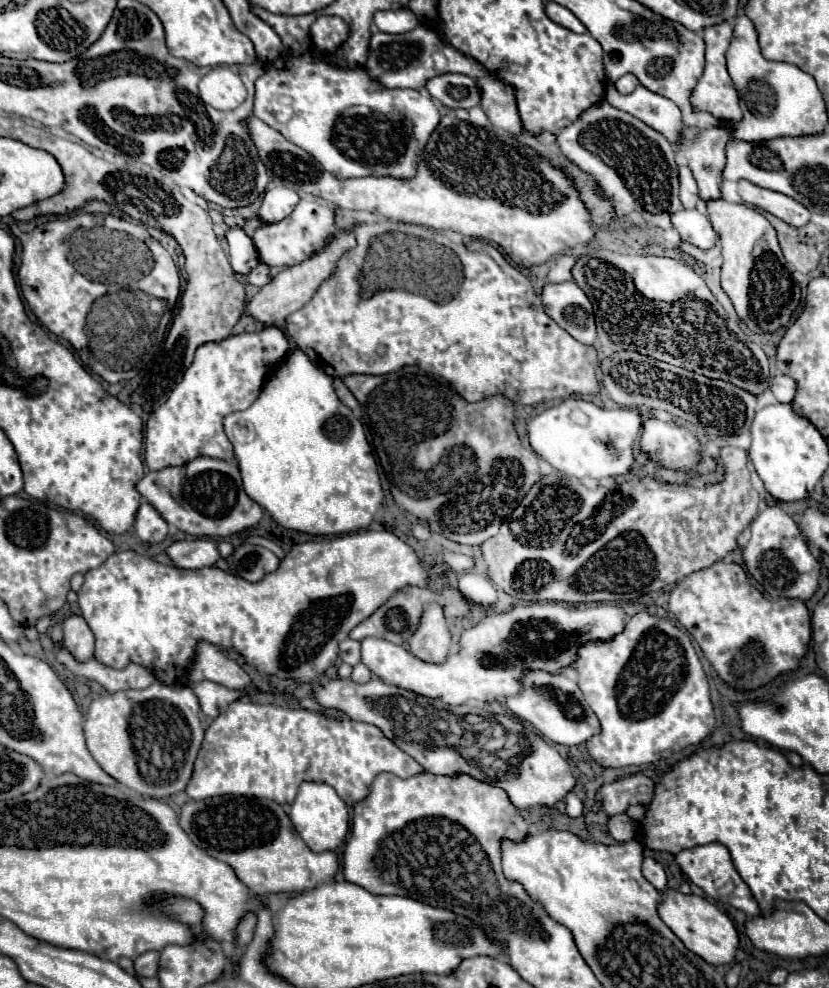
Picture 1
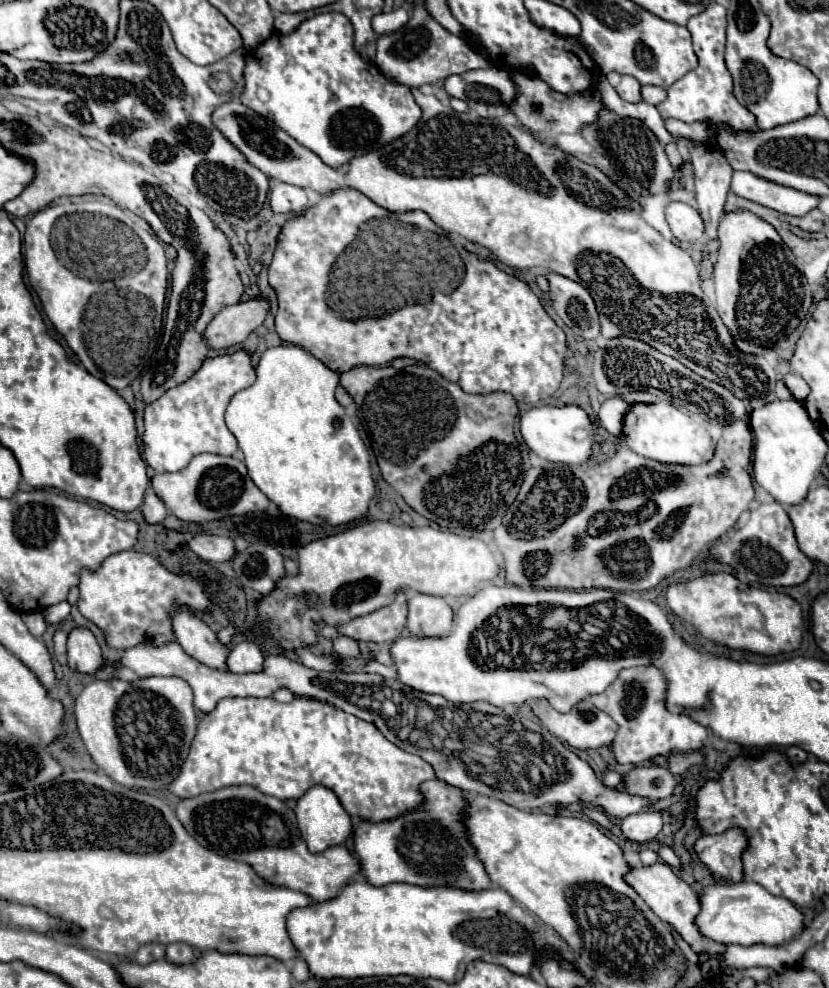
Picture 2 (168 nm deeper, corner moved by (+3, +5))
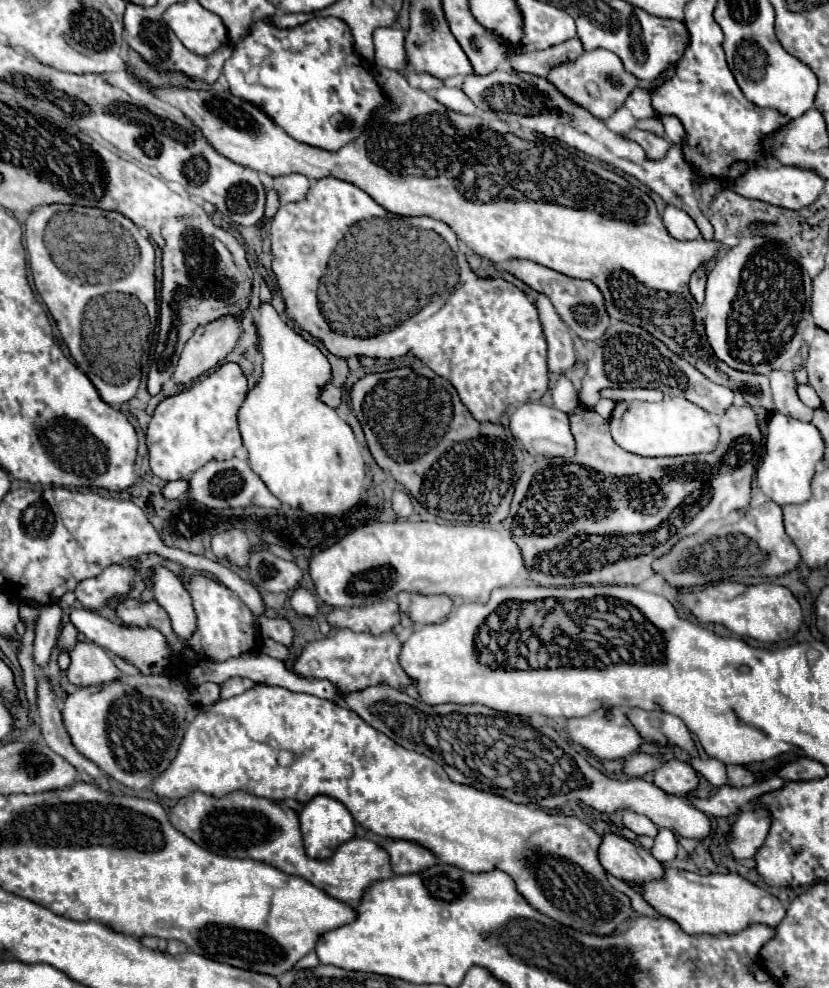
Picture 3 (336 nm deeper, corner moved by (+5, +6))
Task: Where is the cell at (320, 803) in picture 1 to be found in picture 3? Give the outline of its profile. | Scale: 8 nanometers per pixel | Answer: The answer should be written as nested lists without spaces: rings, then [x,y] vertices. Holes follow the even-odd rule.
[[[320,794],[304,804],[300,812],[300,830],[306,854],[324,860],[354,836],[354,818],[344,804]]]

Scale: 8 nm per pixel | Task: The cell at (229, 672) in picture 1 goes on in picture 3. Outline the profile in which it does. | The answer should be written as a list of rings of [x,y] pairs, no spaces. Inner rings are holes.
[[[162,566],[154,568],[152,582],[156,602],[168,612],[172,630],[176,632],[176,636],[180,636],[180,640],[188,640],[188,636],[196,632],[196,612],[192,608],[192,596],[188,596],[188,590],[180,582],[180,578]]]

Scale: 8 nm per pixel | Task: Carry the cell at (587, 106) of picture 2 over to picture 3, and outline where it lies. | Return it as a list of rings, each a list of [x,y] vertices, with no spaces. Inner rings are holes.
[[[608,50],[584,52],[574,62],[552,68],[552,72],[546,78],[548,82],[556,84],[556,88],[560,88],[564,96],[568,96],[568,100],[580,104],[582,108],[588,108],[588,112],[592,112],[592,116],[596,116],[598,120],[610,118],[624,104],[628,94],[640,84],[638,78],[624,70],[620,58]]]

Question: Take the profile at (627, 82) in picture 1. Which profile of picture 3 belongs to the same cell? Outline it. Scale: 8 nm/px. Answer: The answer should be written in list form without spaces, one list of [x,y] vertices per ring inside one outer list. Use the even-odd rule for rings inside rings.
[[[636,88],[636,92],[632,92],[632,96],[628,96],[626,104],[624,104],[634,118],[650,118],[654,116],[654,110],[650,106],[650,92],[646,88]]]

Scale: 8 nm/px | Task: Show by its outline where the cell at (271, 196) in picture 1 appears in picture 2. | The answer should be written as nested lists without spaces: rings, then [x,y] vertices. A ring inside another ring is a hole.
[[[274,183],[270,189],[270,207],[274,213],[300,213],[308,207],[308,197],[302,187]]]

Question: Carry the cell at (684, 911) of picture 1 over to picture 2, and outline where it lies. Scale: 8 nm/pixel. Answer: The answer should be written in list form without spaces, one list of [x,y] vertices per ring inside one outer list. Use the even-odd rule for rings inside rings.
[[[654,863],[650,867],[644,865],[630,865],[628,873],[624,875],[624,881],[646,901],[646,905],[666,923],[674,925],[674,929],[684,937],[684,941],[690,943],[690,947],[696,953],[706,951],[710,955],[710,961],[706,961],[704,967],[716,971],[718,969],[718,957],[724,953],[724,945],[718,945],[716,941],[706,941],[706,937],[702,937],[698,933],[698,929],[694,929],[694,917],[698,915],[698,899],[694,897],[694,891],[690,889],[690,885],[686,881],[682,881],[670,865],[666,863]]]

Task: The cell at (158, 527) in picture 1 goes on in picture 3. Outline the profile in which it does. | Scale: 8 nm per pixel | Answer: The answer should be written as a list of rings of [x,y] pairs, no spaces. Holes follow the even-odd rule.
[[[176,480],[176,482],[168,482],[162,488],[162,496],[166,500],[174,500],[174,498],[180,498],[182,494],[186,494],[186,490],[188,490],[188,482],[186,480]]]

